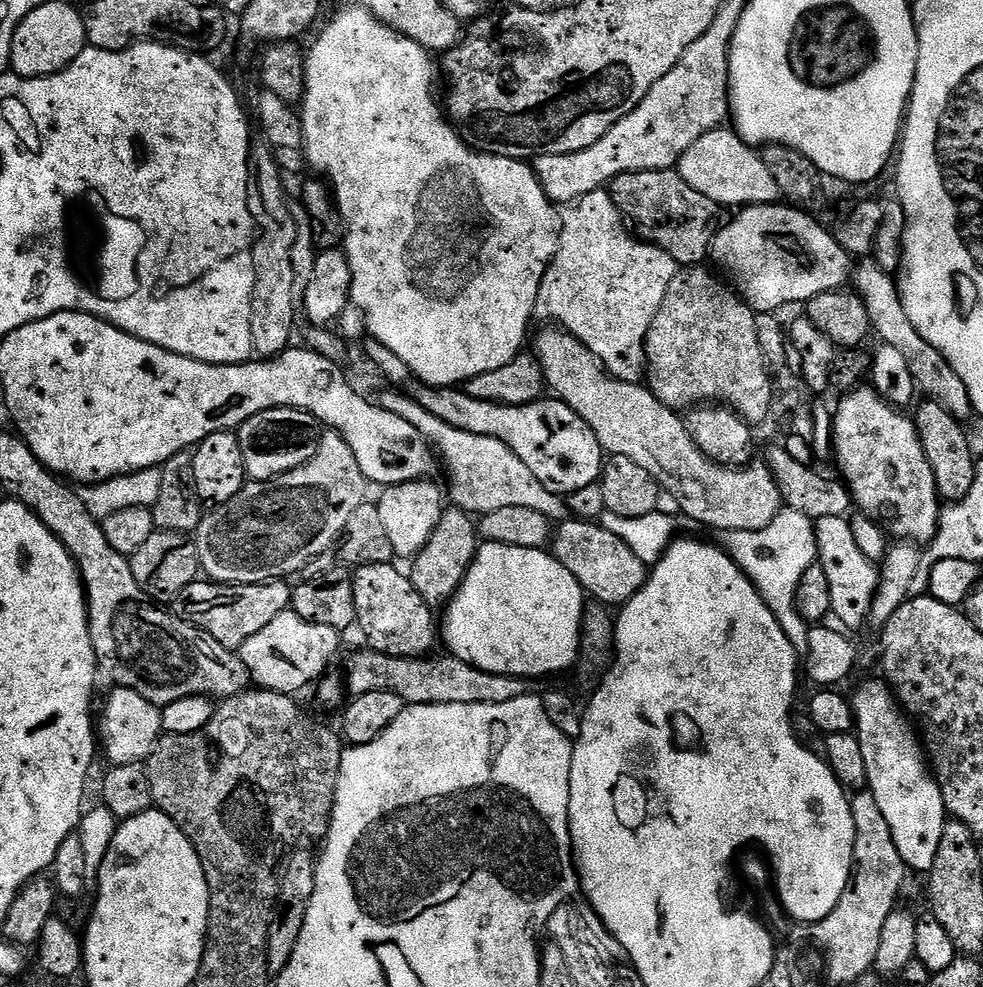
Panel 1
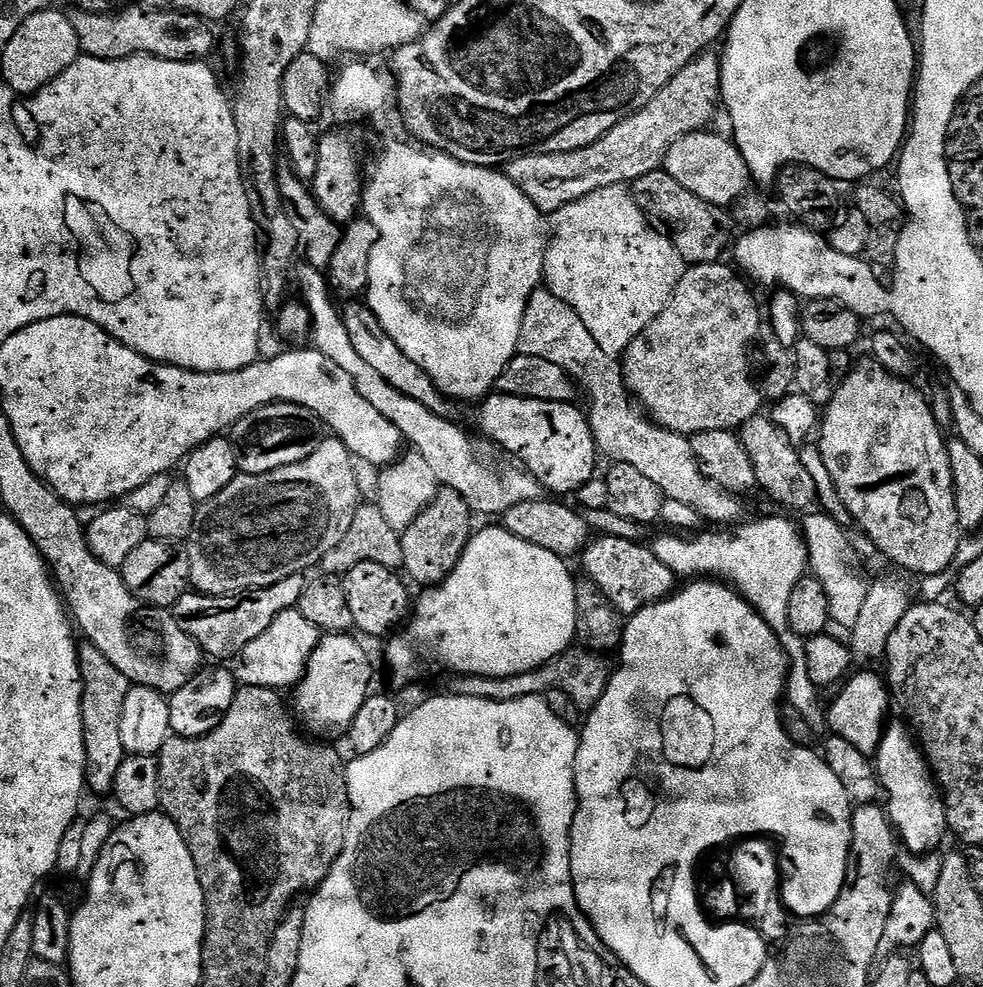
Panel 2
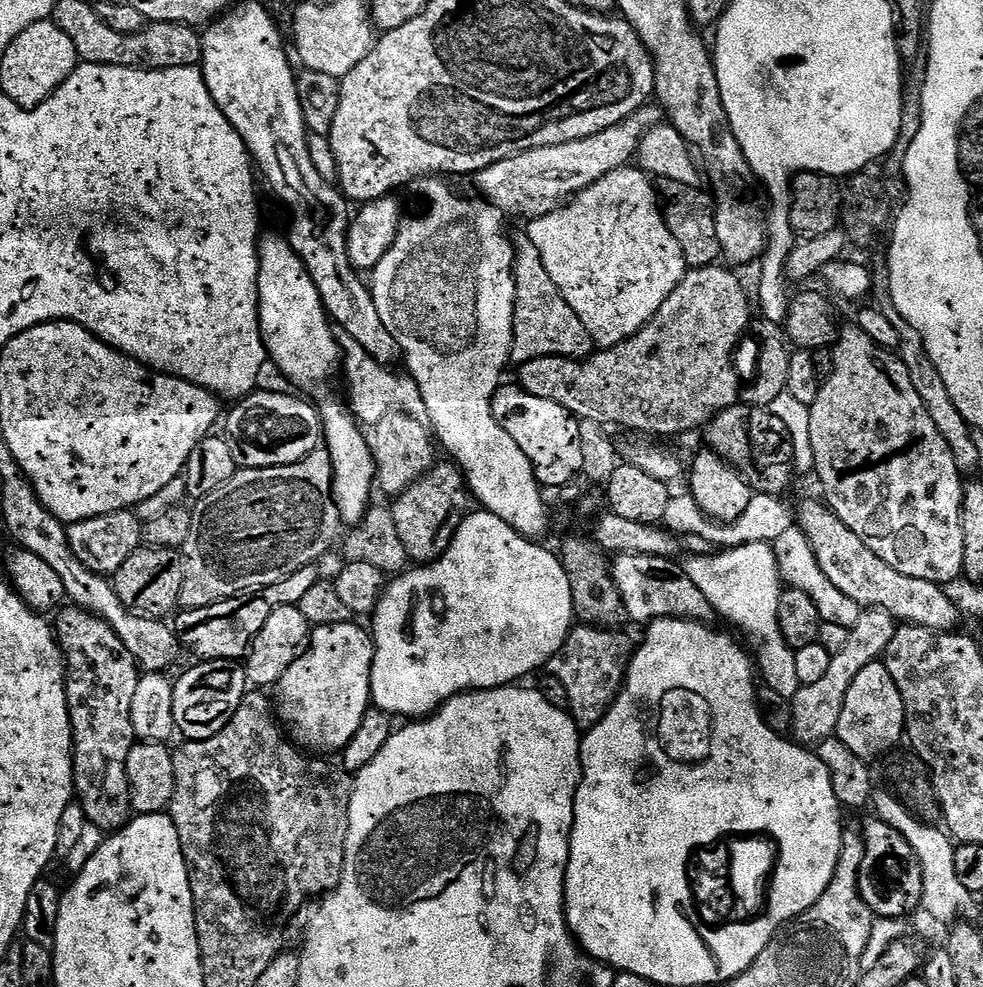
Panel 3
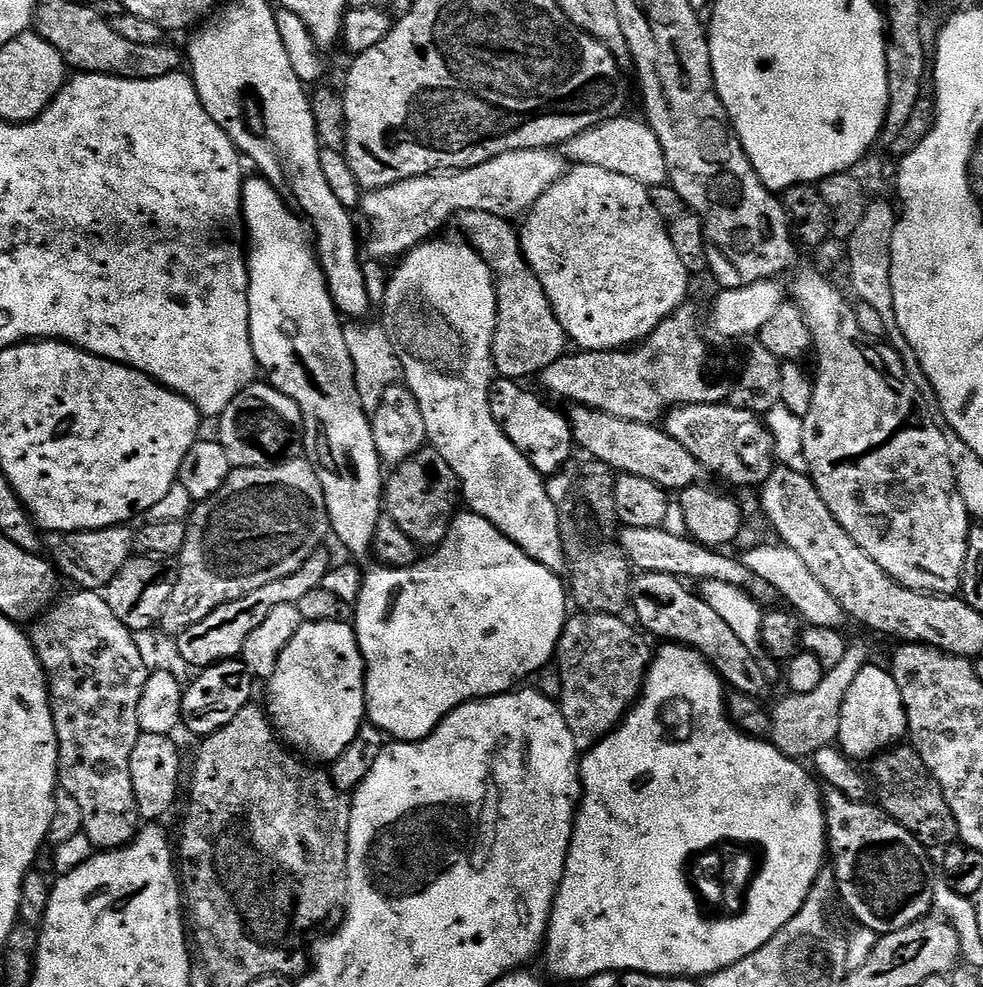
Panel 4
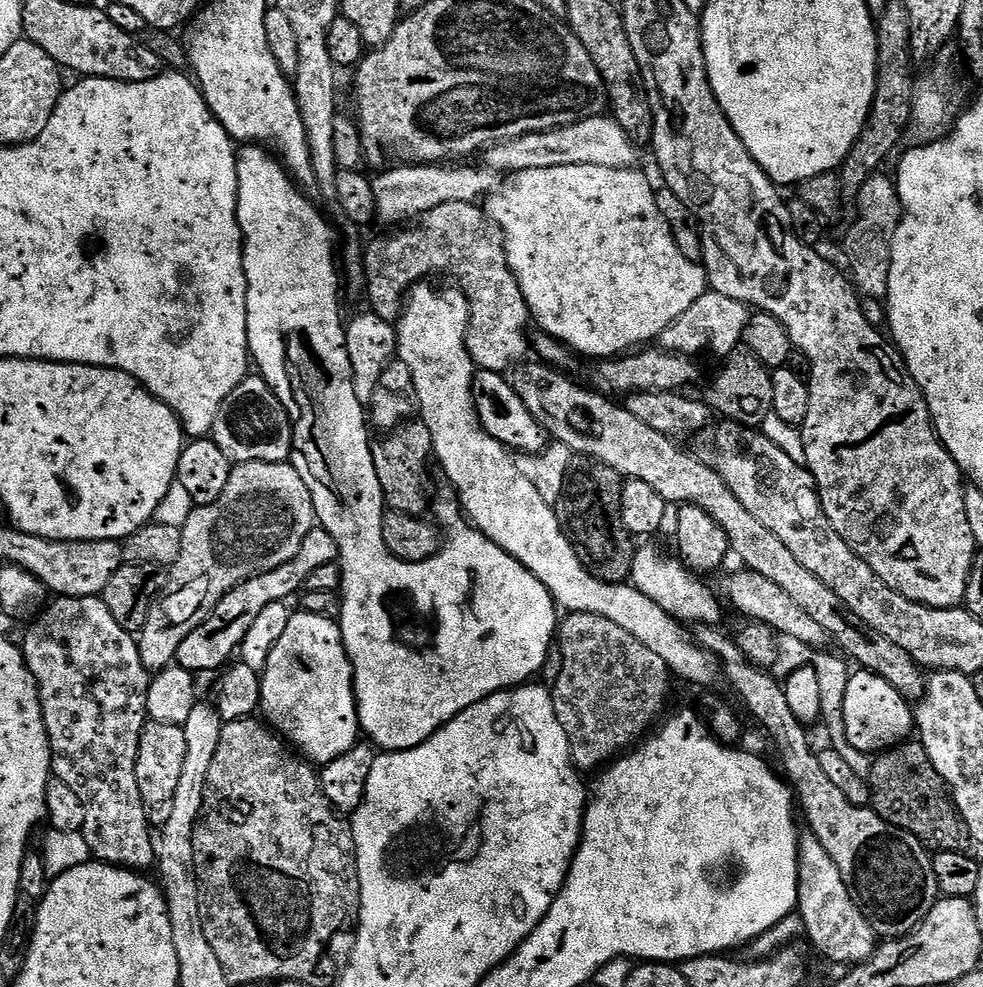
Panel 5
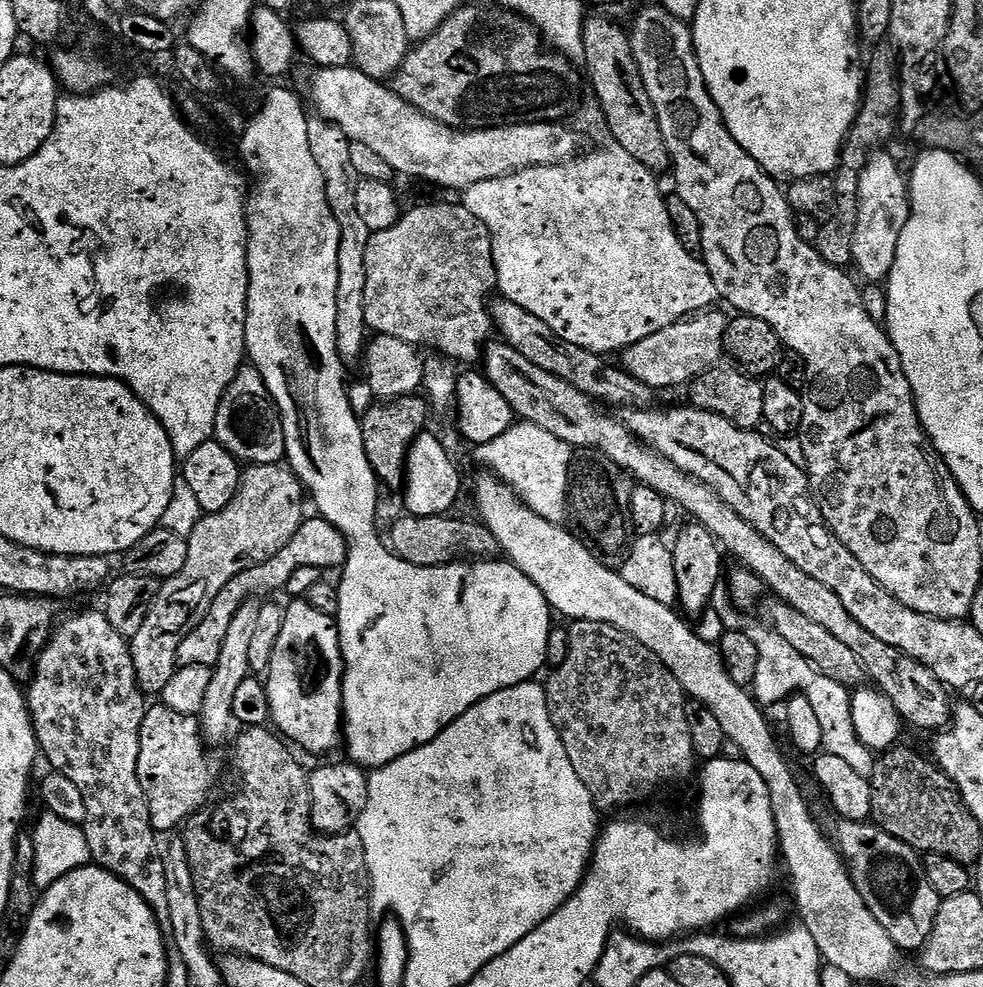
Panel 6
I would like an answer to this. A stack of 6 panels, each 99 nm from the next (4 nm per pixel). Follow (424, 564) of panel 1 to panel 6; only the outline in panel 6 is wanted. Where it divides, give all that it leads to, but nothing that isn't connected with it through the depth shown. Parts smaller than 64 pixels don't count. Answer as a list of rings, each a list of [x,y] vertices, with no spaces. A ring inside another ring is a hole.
[[[420,394],[403,396],[402,399],[391,402],[376,402],[373,405],[368,413],[363,413],[360,421],[366,458],[370,458],[370,466],[376,479],[385,489],[403,489],[404,463],[408,460],[408,451],[414,438],[418,438],[420,433],[429,427],[430,405]]]

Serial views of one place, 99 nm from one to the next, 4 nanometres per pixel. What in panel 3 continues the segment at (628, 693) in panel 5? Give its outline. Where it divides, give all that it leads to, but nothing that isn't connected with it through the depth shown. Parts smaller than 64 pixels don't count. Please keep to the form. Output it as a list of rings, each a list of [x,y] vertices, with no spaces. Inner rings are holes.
[[[595,626],[573,627],[566,642],[558,650],[558,654],[554,654],[554,658],[546,665],[550,675],[558,678],[558,682],[562,682],[562,686],[566,686],[567,711],[575,720],[576,727],[581,730],[593,728],[608,713],[610,706],[616,701],[616,695],[624,686],[624,678],[628,675],[628,664],[632,661],[634,644],[631,644],[622,633],[623,631],[620,630],[609,630]]]

